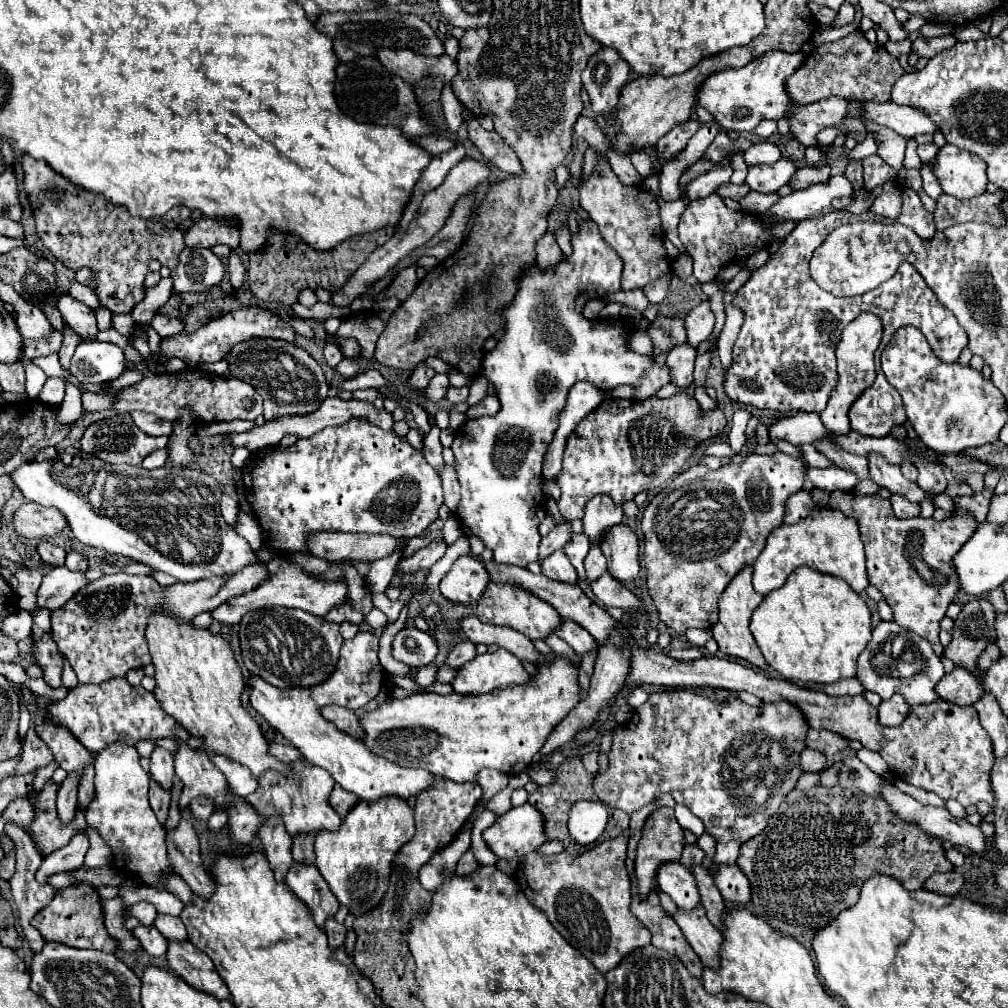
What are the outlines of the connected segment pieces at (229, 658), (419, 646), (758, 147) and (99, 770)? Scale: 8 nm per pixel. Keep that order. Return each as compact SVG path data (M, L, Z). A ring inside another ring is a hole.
M155 613L149 619L145 637L155 665L157 685L153 693L163 709L175 717L189 735L203 739L201 751L241 763L257 779L269 769L283 775L291 773L291 765L269 753L269 743L259 721L241 705L245 681L233 651L221 635L211 635L207 629L193 629L191 623L171 619L167 613Z
M415 627L401 629L393 639L393 657L409 667L423 667L435 661L437 643Z
M759 141L745 151L745 163L747 165L775 163L777 159L781 159L781 149L771 141Z
M113 743L95 757L95 799L89 803L85 819L87 825L97 829L99 835L113 851L113 865L125 875L137 875L137 879L149 887L163 891L167 877L173 873L167 857L165 827L157 821L149 807L149 773L139 763L139 753L127 743Z

